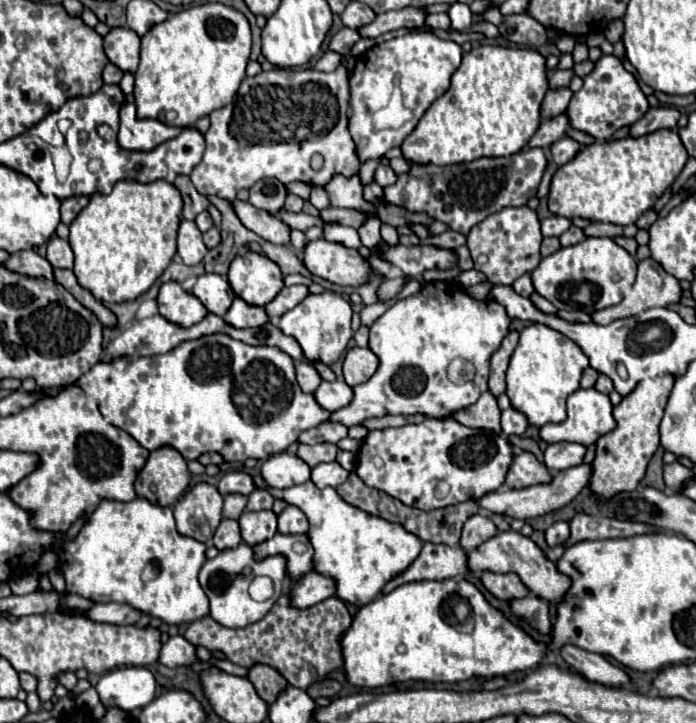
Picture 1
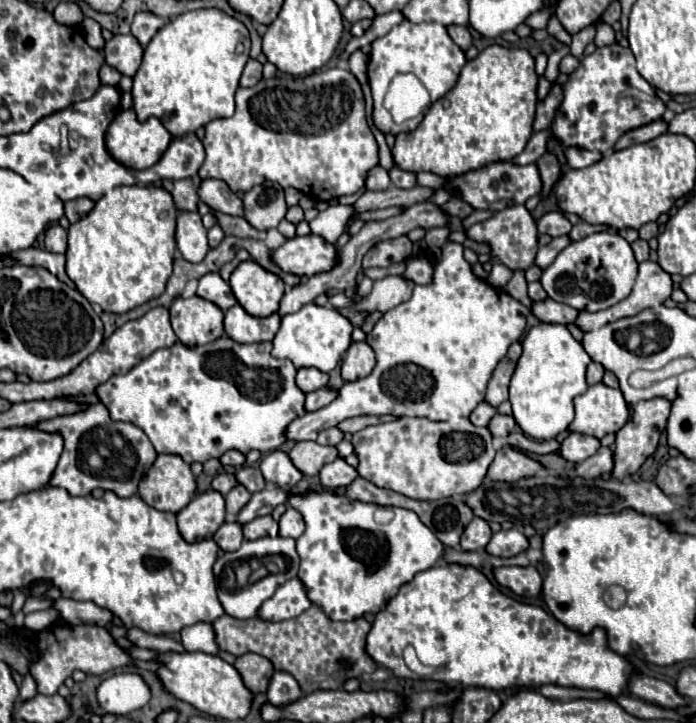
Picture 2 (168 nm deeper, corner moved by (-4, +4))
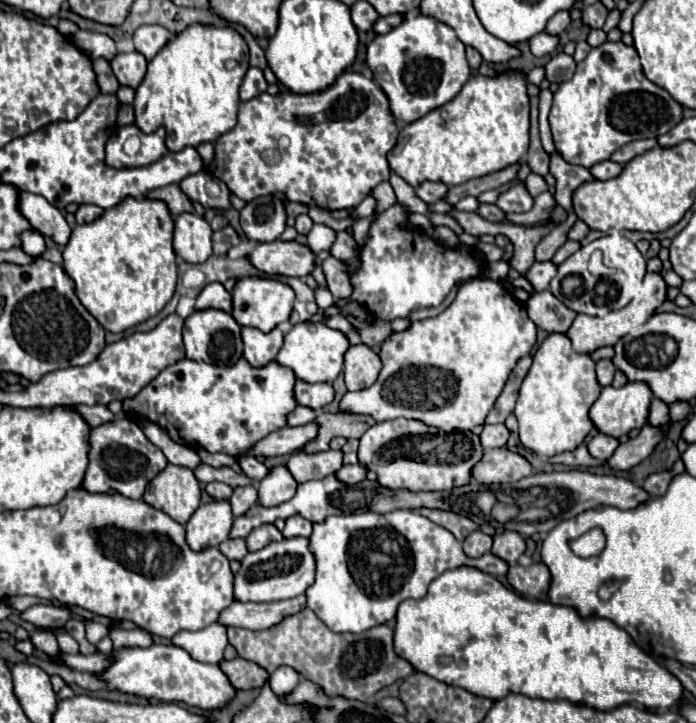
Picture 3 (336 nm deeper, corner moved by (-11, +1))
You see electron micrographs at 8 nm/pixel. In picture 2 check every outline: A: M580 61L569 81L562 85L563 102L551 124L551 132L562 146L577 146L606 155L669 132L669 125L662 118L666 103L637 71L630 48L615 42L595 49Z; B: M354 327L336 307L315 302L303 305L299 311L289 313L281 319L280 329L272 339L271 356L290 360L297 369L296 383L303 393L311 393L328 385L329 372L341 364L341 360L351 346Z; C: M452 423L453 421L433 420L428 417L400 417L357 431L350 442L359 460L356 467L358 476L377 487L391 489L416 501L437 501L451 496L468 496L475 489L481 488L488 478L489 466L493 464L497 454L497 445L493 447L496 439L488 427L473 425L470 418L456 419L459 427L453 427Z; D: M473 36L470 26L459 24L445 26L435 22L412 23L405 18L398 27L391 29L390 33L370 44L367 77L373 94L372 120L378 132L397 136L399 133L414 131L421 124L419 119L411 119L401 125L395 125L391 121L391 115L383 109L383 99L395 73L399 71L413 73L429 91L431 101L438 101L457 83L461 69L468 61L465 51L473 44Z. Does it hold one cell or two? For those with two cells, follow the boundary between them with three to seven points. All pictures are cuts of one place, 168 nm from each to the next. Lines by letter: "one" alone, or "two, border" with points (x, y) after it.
A: two, border (662, 118), (656, 118), (635, 128), (630, 128), (614, 143), (614, 149)
B: two, border (297, 370), (300, 367), (313, 366), (327, 374)
C: one
D: two, border (446, 26), (446, 32), (464, 51)

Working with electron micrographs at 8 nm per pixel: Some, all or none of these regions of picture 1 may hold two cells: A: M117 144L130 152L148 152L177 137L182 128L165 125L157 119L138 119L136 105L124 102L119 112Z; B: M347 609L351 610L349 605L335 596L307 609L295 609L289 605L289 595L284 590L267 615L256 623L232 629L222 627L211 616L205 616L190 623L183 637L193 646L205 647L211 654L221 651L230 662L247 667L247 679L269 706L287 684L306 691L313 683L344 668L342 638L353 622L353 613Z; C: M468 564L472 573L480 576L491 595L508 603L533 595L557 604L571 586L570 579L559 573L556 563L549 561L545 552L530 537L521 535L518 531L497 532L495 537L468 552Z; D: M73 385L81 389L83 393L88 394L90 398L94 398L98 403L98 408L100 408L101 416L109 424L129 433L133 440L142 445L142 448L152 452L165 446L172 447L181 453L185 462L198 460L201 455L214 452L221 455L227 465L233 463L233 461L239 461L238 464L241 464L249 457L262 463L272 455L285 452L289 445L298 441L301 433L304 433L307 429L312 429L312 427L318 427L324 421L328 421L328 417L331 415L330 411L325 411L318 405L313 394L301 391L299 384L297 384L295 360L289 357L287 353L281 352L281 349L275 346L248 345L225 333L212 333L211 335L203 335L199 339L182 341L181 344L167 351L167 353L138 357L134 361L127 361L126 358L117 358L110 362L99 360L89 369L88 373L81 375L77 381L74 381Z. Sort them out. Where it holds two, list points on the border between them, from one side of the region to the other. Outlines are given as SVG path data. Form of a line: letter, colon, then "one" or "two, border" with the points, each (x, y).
A: one
B: two, border (247, 667), (255, 663), (268, 664), (288, 683)
C: two, border (479, 575), (484, 570), (493, 572), (512, 571), (531, 594)
D: one

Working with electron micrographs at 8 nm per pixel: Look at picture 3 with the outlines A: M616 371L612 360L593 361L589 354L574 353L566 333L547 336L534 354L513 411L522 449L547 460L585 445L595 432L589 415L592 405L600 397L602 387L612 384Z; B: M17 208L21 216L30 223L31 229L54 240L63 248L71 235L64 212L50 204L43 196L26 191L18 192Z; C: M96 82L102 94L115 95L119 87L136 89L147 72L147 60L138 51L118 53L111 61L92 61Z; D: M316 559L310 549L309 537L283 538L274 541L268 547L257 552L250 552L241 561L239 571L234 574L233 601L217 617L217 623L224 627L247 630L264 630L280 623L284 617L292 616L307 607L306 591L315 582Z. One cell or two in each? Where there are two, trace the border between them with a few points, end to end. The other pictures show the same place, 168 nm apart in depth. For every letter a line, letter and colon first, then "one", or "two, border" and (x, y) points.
A: two, border (595, 361), (596, 379), (602, 386)
B: one
C: two, border (110, 61), (111, 72), (120, 86)
D: two, border (304, 595), (257, 602), (233, 599)

